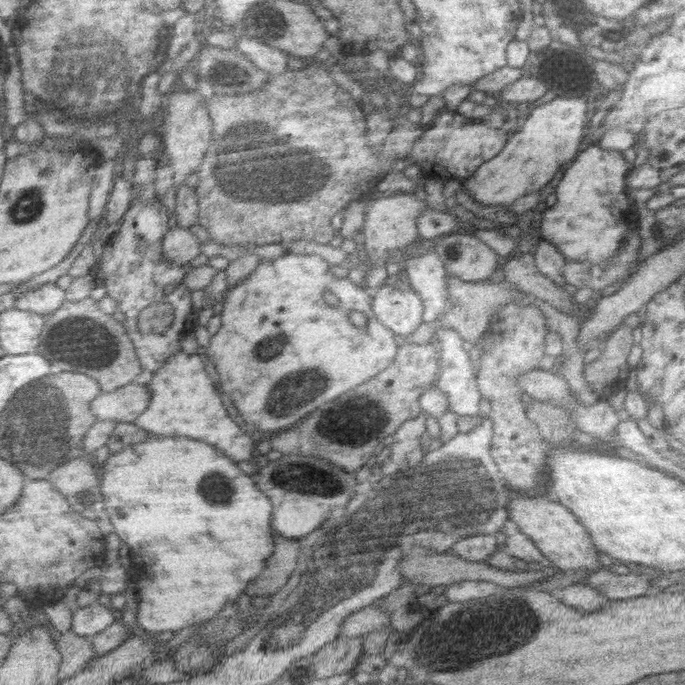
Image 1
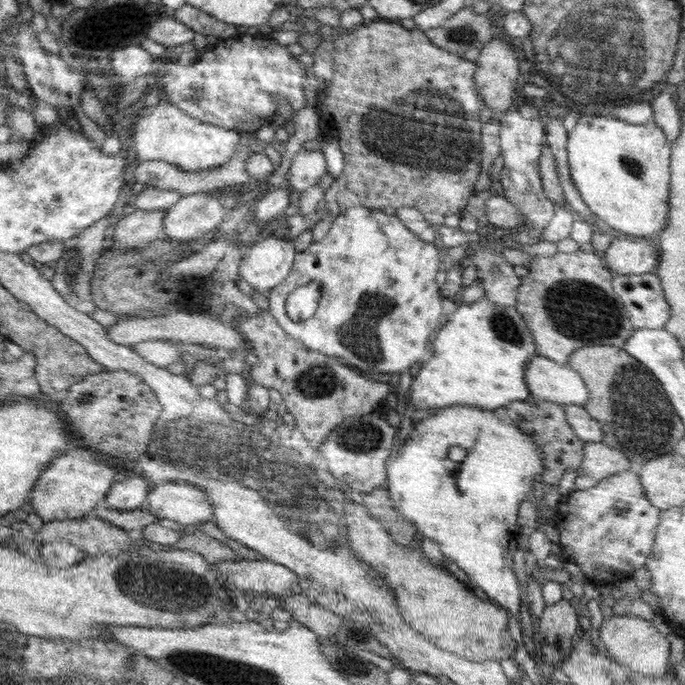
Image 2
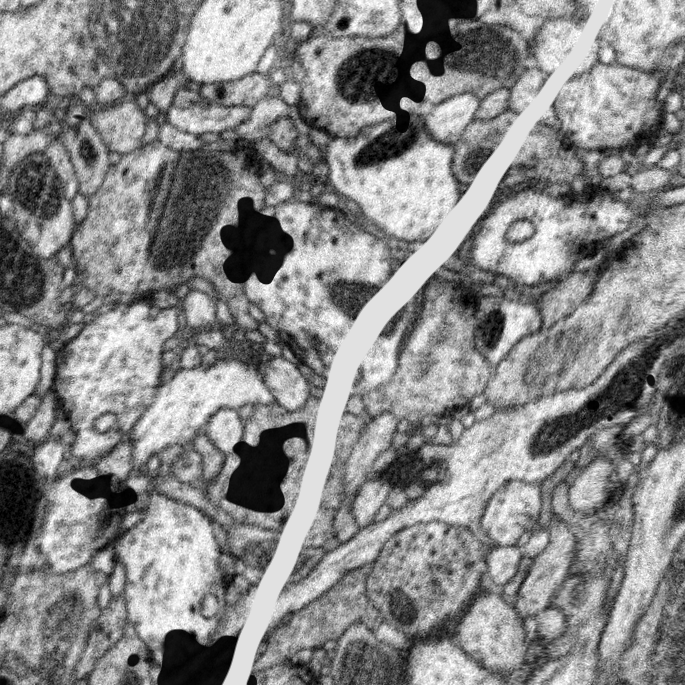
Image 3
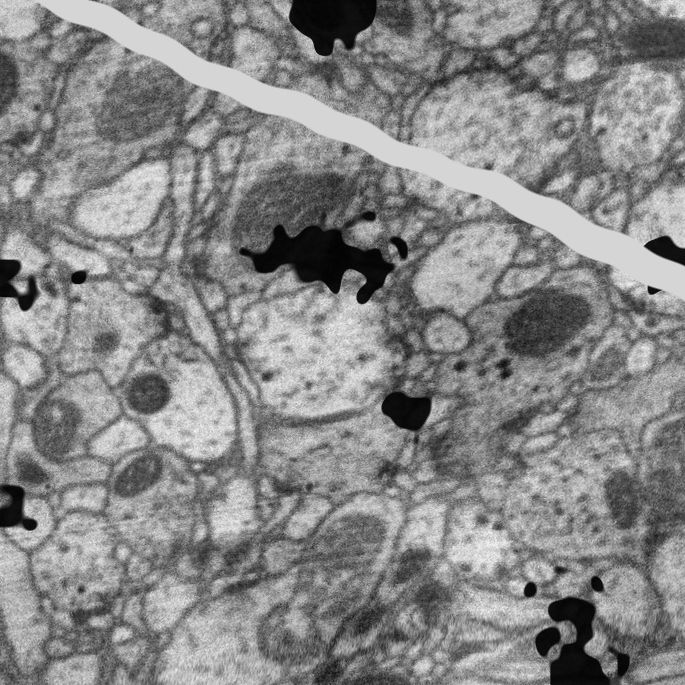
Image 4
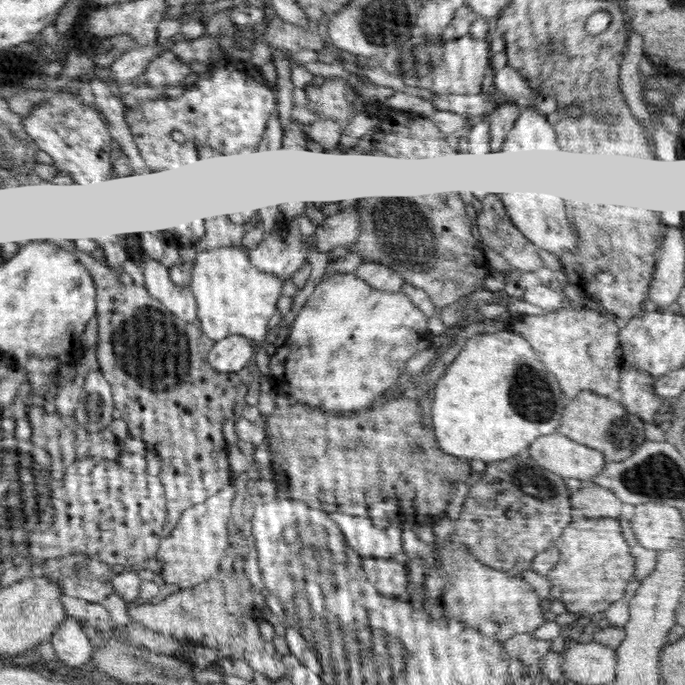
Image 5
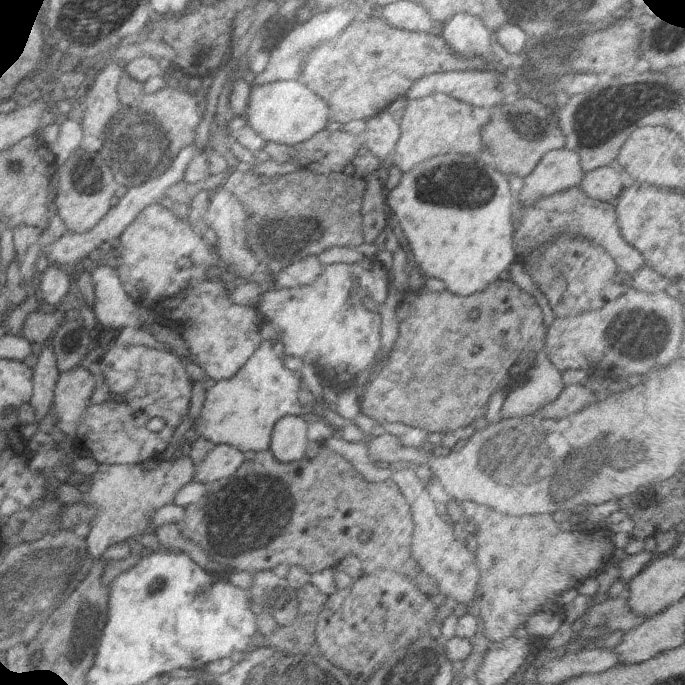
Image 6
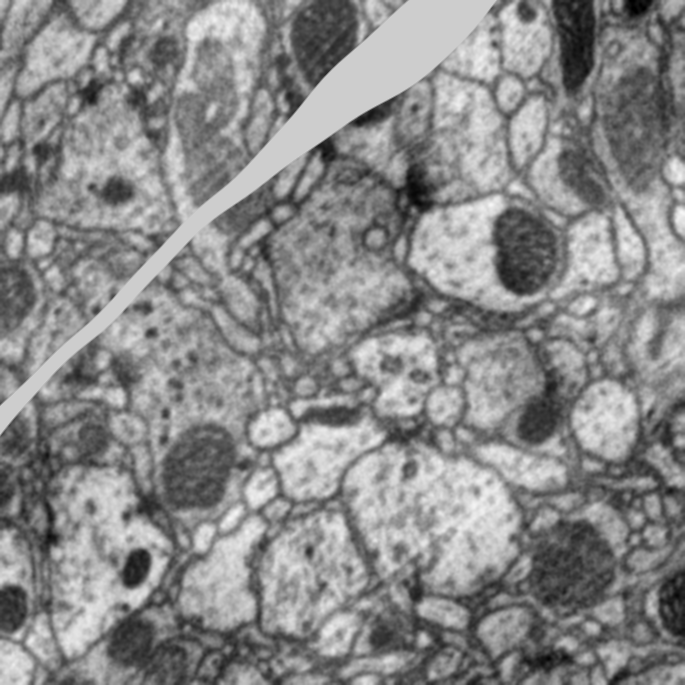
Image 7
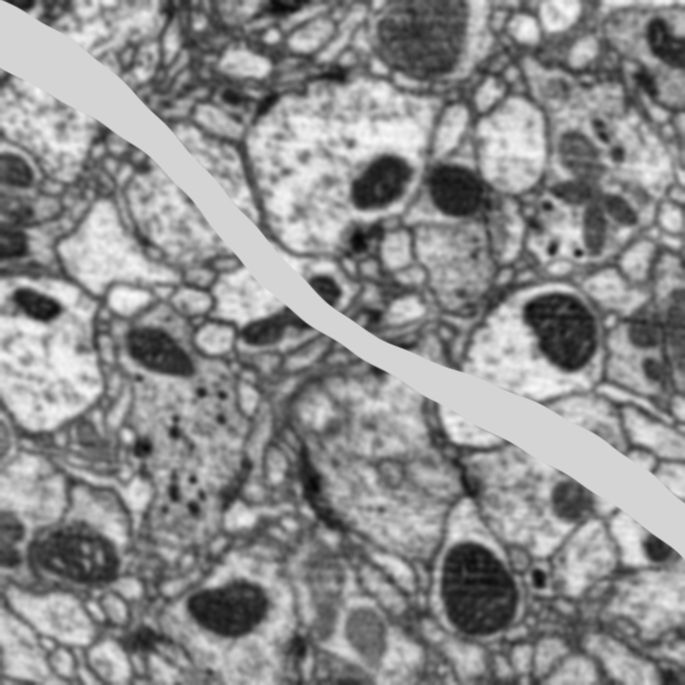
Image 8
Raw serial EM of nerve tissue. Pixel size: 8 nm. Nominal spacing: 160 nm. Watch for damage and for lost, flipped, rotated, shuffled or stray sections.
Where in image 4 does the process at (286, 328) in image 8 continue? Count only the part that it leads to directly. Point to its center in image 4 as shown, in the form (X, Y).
(459, 274)

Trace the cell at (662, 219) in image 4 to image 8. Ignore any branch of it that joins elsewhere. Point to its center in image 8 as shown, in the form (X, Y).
(33, 339)

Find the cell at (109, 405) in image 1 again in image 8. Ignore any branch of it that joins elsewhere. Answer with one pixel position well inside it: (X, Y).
(643, 431)

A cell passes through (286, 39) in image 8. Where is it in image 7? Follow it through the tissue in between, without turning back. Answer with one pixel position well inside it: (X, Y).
(502, 630)

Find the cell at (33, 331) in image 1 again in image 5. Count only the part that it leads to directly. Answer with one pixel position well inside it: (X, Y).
(658, 343)

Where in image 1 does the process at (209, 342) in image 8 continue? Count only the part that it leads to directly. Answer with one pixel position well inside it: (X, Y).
(402, 311)

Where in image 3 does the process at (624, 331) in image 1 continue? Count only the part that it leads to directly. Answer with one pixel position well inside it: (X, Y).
(342, 606)

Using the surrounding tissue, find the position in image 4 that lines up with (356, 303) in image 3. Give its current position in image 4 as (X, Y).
(326, 396)

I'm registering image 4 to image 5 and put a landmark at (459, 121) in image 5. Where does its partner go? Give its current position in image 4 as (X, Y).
(228, 138)

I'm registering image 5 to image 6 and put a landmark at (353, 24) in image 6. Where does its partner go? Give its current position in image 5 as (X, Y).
(642, 225)

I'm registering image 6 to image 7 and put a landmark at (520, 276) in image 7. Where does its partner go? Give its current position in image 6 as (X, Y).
(427, 183)

